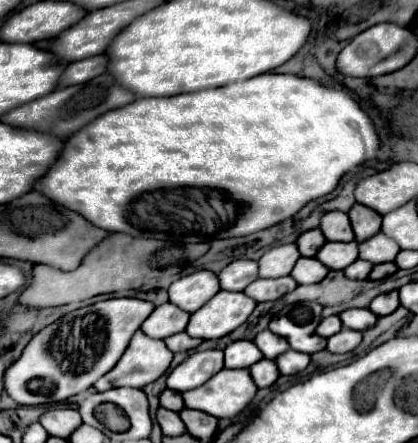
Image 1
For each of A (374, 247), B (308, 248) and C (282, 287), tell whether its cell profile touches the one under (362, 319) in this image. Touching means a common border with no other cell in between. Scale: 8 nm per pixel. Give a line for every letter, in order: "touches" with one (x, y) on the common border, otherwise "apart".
A: apart
B: apart
C: apart

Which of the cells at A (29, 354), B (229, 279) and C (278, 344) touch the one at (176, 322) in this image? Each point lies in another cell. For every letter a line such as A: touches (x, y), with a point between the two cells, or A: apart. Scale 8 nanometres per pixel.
A: touches (147, 317)
B: apart
C: apart

